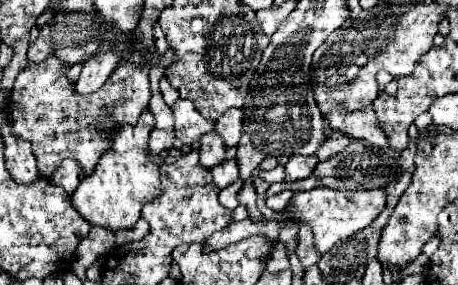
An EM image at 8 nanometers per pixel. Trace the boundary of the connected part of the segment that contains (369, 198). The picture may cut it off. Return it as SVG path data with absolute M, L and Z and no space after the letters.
M327 187L295 193L287 205L287 215L299 225L309 225L313 231L315 249L319 255L329 251L333 245L349 239L353 233L365 229L385 207L385 189L375 191L331 191Z

